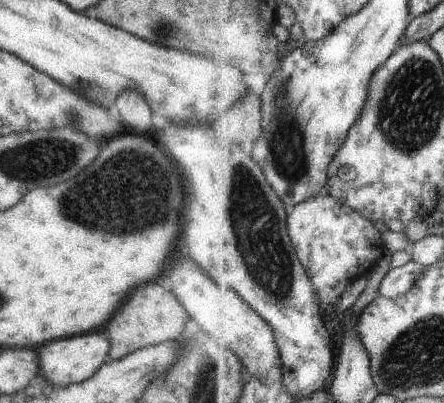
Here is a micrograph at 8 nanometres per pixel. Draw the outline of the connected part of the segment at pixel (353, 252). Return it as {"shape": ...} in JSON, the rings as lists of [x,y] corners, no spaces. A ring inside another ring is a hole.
{"shape":[[[326,192],[299,203],[289,212],[287,226],[302,265],[309,271],[323,304],[336,306],[347,287],[355,279],[370,274],[379,259],[386,255],[386,245],[374,222]]]}

